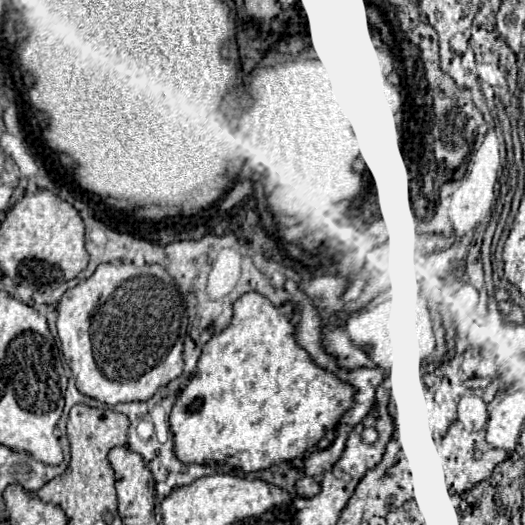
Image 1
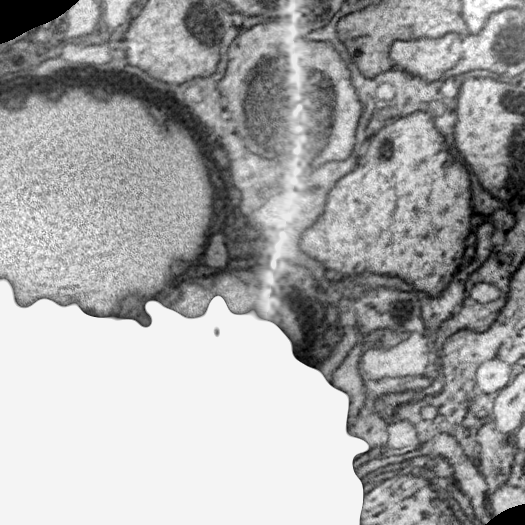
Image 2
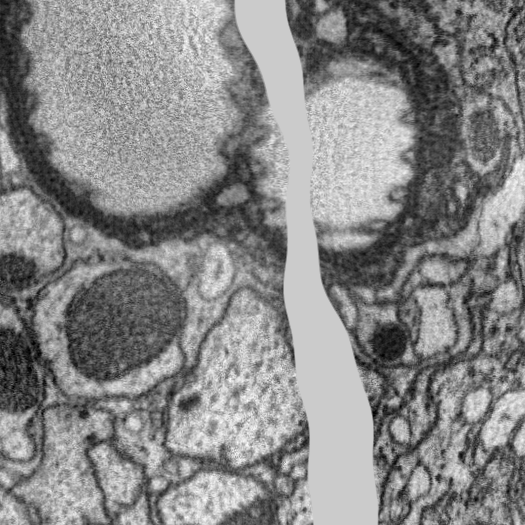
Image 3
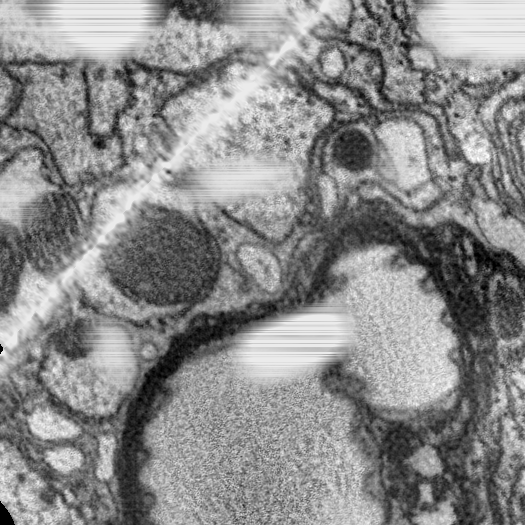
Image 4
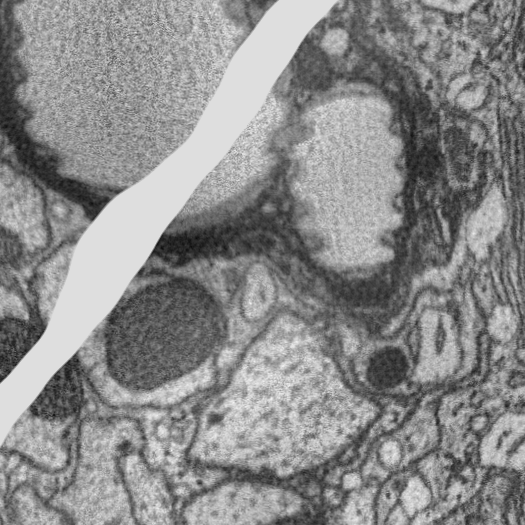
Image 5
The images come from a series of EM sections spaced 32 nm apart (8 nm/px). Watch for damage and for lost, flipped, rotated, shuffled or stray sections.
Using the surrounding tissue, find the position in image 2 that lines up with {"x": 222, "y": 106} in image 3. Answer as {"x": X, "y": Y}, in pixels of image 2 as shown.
{"x": 134, "y": 285}

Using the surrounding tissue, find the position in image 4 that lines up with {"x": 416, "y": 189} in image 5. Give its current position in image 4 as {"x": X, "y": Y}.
{"x": 453, "y": 290}

